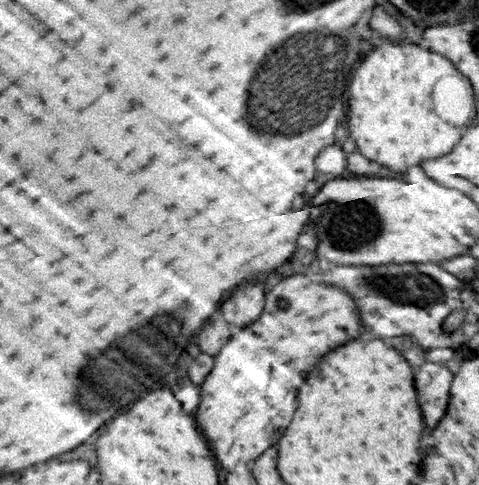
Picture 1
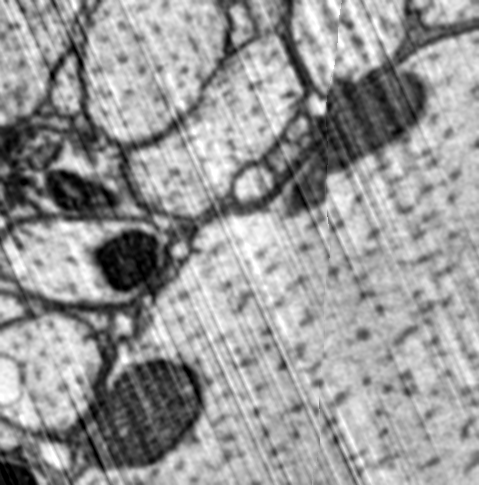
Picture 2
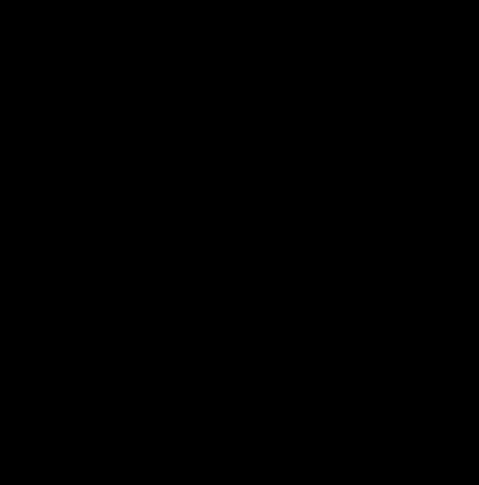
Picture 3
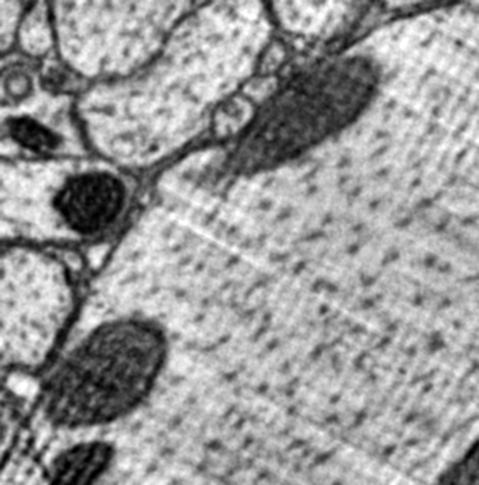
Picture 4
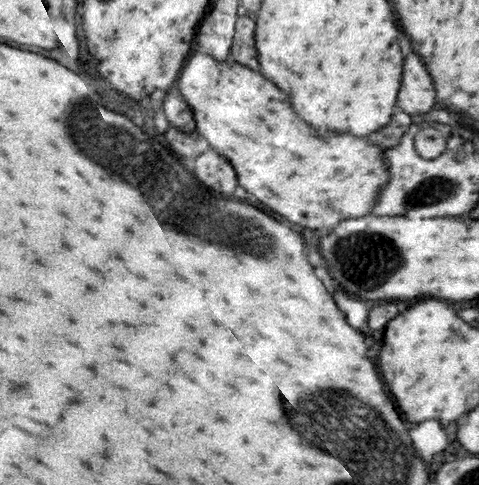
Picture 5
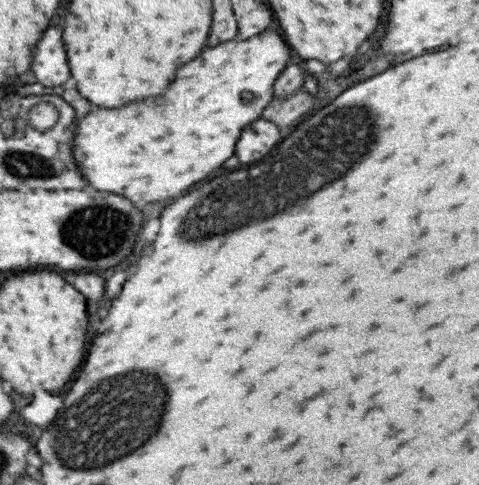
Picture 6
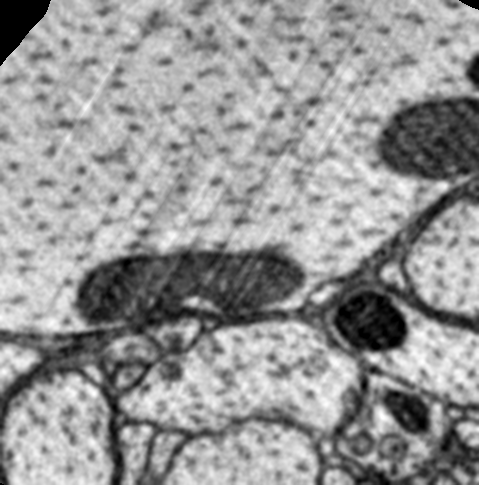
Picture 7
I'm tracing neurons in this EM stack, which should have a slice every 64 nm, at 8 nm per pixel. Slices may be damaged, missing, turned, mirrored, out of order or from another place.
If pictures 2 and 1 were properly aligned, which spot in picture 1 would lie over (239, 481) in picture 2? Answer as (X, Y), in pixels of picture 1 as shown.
(205, 20)

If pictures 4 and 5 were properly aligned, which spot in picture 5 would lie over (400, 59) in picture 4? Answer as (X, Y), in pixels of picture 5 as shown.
(30, 94)

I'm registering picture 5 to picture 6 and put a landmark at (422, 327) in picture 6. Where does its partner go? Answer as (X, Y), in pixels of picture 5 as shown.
(33, 324)

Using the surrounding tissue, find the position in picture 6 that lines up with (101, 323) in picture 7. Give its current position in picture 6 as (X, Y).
(329, 110)

